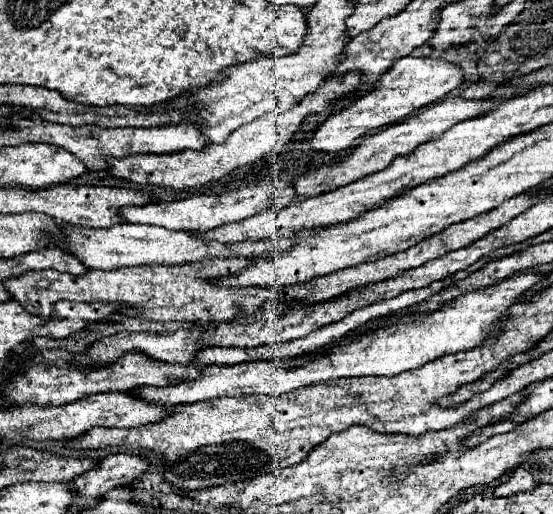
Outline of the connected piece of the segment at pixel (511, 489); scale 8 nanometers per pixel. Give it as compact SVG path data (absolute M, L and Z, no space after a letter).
M516 467L512 471L510 479L506 479L500 485L494 487L494 495L496 497L508 497L508 495L514 495L514 493L520 493L520 491L532 491L534 487L536 487L534 477L524 467Z

